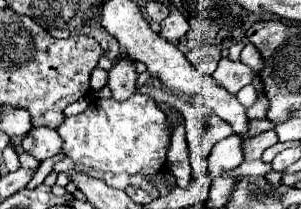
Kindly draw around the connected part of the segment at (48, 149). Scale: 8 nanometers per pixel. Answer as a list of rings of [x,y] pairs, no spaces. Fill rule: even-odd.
[[[32,128],[26,138],[22,140],[22,146],[28,154],[32,154],[38,160],[54,158],[56,154],[62,152],[62,138],[58,136],[56,130],[50,128]]]

